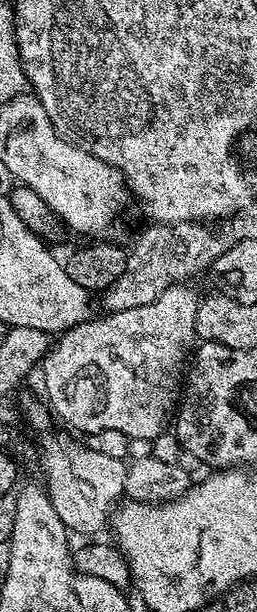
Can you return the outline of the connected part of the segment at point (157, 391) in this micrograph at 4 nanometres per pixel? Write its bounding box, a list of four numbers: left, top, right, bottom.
[40,284,200,440]

